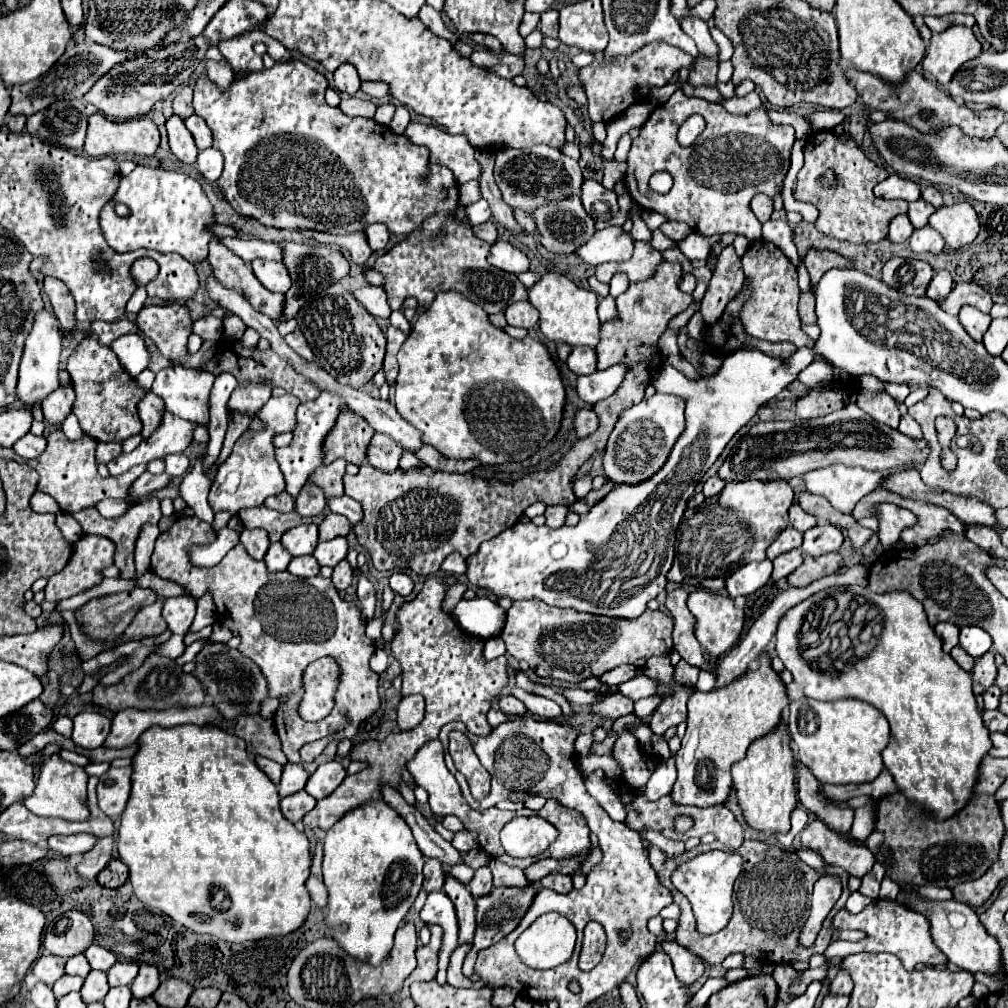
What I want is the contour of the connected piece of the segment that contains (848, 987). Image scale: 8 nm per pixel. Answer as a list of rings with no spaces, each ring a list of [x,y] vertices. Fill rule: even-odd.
[[[840,968],[838,974],[834,976],[830,990],[832,990],[832,994],[850,994],[852,992],[852,978],[844,968]]]

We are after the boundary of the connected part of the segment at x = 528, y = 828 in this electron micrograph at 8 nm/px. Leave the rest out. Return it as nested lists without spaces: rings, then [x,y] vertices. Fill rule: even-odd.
[[[522,816],[510,820],[504,826],[500,838],[503,848],[510,856],[526,858],[540,856],[556,840],[556,830],[550,822],[544,822],[538,816]]]

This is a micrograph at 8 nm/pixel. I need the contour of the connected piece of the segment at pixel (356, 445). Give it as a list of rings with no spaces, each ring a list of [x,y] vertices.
[[[340,412],[334,428],[326,434],[322,452],[324,462],[330,464],[336,458],[344,458],[352,464],[362,464],[366,460],[368,438],[372,438],[370,424],[354,412]]]

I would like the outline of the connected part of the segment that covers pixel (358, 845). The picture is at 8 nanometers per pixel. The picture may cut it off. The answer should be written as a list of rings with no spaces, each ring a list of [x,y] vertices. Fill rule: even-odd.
[[[374,800],[356,810],[346,812],[324,838],[324,884],[328,888],[328,916],[326,926],[332,926],[332,936],[340,946],[356,960],[378,966],[390,952],[394,934],[404,920],[406,912],[412,908],[420,888],[422,888],[422,866],[424,854],[418,850],[412,830],[406,820],[384,800]]]

